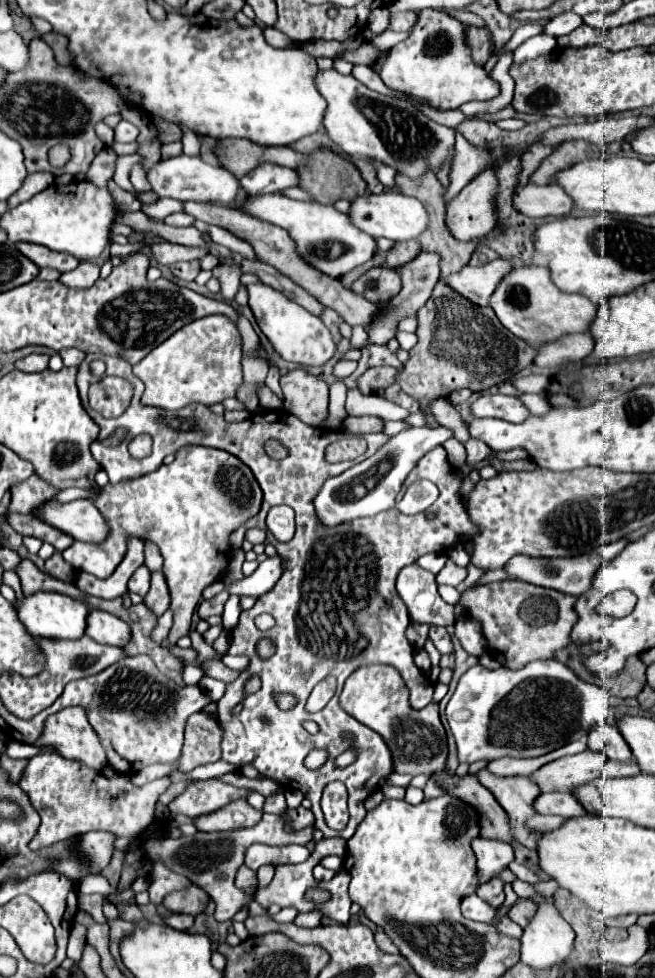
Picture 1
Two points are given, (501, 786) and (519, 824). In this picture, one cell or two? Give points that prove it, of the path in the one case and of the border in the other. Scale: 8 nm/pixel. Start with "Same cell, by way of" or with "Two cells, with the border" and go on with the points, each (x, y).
Same cell, by way of (517, 802)

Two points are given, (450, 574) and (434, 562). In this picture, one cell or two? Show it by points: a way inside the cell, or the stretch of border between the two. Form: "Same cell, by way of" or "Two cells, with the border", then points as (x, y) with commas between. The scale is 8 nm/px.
Two cells, with the border (436, 576), (441, 572), (441, 569), (445, 567), (449, 559)

